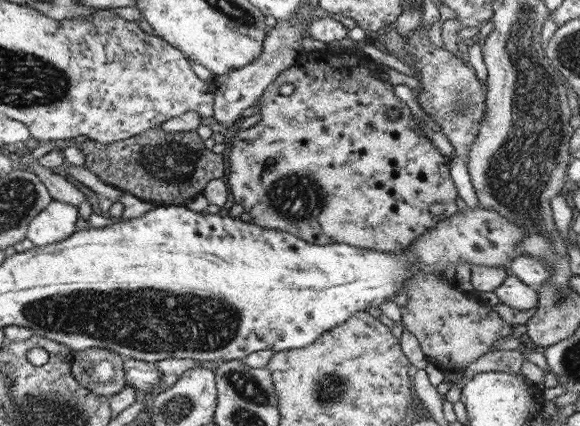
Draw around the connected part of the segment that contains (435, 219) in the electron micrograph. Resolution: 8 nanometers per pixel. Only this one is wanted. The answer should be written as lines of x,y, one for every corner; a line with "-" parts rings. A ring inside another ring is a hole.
329,48
327,54
325,52
317,52
306,51
305,49
300,50
299,56
295,57
295,62
292,64
291,68
285,69
283,72
277,75
277,78
263,91
261,97
259,97
258,104
261,106
259,110
259,114
261,115
261,120
259,120
258,124
255,124
252,128
248,130
240,130
233,138
233,146
231,146
231,150
229,150
229,188
231,189
231,194
234,196
235,204
241,204
244,206
245,212
249,212
252,216
251,222
261,226
261,227
269,227
269,229
279,229
279,231
285,231
294,235
297,235
301,239
316,244
316,245
328,245
331,243
339,243
346,244
357,247
366,247
369,250
377,250
377,252
387,252
387,254
393,254
393,256
401,256
403,252
407,252
407,246
411,246
413,242
417,240
419,237
423,237
423,234
427,233
428,230
431,230
439,224
439,222
443,222
447,216
453,216
455,212
459,211
459,208
455,204
455,199
457,198
457,189
455,183
453,182
452,176
450,175
450,164
447,161
447,157
441,154
441,152
437,149
435,144
427,137
425,130
417,124
415,119
413,119
413,113
409,110
407,104
401,101
394,93
393,93
393,85
387,83
387,81
381,79
379,77
380,72
379,63
375,63
374,61
370,61
367,57
361,56
357,54
353,54
352,52
347,51
335,51
333,48
-
282,84
294,84
293,93
290,94
289,97
285,97
279,94
279,86
-
389,108
396,108
400,111
399,118
389,119
387,111
-
434,202
440,202
445,207
445,212
440,215
434,215
430,212
430,205

